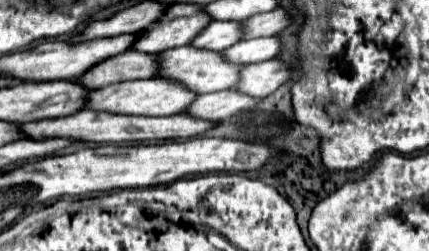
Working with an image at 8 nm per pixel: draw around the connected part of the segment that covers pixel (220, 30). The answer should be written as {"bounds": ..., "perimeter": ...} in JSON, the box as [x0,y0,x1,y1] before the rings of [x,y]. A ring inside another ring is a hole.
{"bounds":[192,23,240,51],"perimeter":[[[210,23],[206,25],[194,39],[192,47],[208,49],[208,51],[222,51],[240,41],[240,23]]]}

